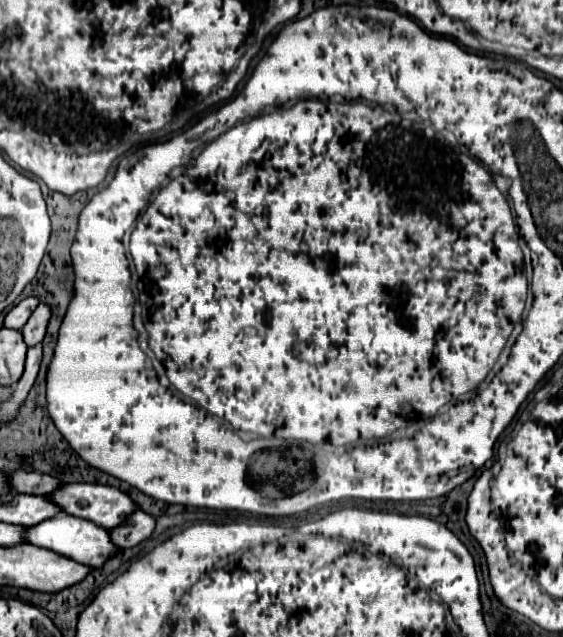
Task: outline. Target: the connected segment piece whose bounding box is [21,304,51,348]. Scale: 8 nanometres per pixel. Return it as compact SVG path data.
M39 304L35 308L35 312L31 314L31 318L27 320L27 324L23 326L21 334L23 334L23 340L29 348L33 348L35 344L39 344L45 336L45 328L47 328L47 322L49 322L49 306L47 304Z

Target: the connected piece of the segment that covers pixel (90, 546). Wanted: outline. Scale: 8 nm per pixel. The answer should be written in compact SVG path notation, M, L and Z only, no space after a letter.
M59 512L59 516L53 516L51 520L43 520L35 526L27 526L25 528L25 542L59 552L61 556L67 556L71 560L79 560L79 564L87 564L87 566L95 566L95 568L99 568L113 554L113 544L109 540L109 532L105 528L97 528L89 520L73 518L73 516L67 516L61 512Z

